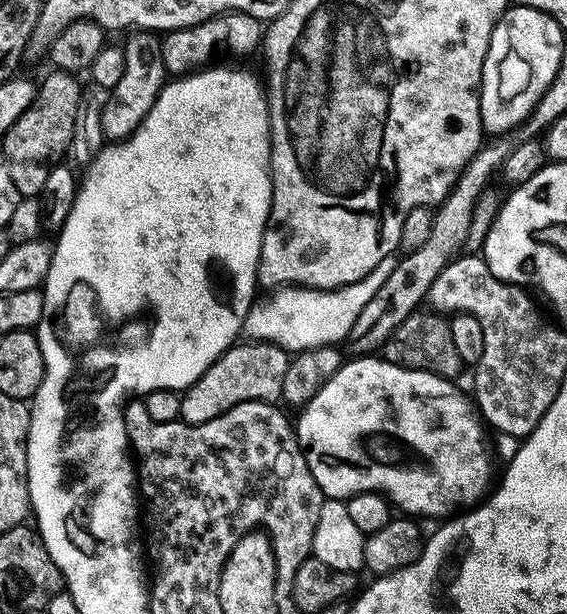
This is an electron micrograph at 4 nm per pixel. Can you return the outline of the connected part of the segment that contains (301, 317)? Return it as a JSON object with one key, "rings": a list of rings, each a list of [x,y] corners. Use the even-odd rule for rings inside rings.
{"rings":[[[391,256],[375,266],[361,281],[341,286],[336,290],[319,291],[311,288],[282,288],[265,303],[258,302],[243,322],[242,334],[248,340],[273,343],[290,354],[305,349],[336,346],[344,342],[352,331],[361,311],[373,294],[385,285],[385,280],[396,268],[398,258]]]}

